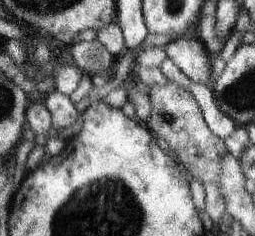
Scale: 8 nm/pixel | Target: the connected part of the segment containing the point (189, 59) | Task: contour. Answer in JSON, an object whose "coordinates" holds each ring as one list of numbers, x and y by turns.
{"coordinates":[[194,34,183,35,167,43,164,49,167,58,190,81,210,85,210,68,213,55,200,38]]}

